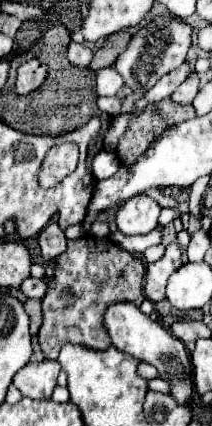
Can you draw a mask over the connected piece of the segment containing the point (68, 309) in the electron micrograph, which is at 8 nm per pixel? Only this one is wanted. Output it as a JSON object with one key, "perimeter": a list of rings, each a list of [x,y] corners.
{"perimeter":[[[81,237],[69,241],[67,251],[57,257],[55,277],[49,281],[47,295],[43,299],[43,325],[39,331],[39,345],[45,359],[57,359],[65,343],[85,345],[89,349],[107,349],[111,345],[103,327],[103,311],[109,303],[129,301],[141,305],[145,265],[139,257],[117,247],[109,239]]]}

